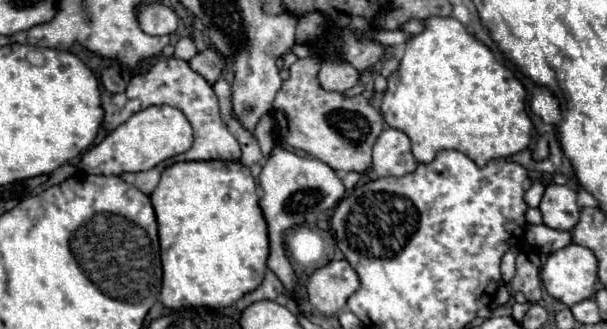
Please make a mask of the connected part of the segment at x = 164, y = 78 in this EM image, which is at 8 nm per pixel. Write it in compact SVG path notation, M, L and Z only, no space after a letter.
M163 56L147 72L133 74L125 92L113 94L109 98L109 102L103 102L103 110L105 110L103 130L107 134L113 132L119 124L129 120L135 112L145 110L145 108L155 106L155 104L167 104L167 106L179 108L193 126L195 142L187 152L183 152L183 154L179 154L175 158L169 158L169 160L157 164L155 168L151 168L147 172L135 172L135 174L123 174L121 176L125 182L133 184L143 194L149 196L153 192L153 188L159 184L161 170L165 166L169 166L169 164L175 164L175 162L181 162L181 160L231 160L231 162L237 162L241 158L239 142L235 140L235 136L229 132L229 128L225 126L225 122L221 118L217 96L215 96L213 88L207 84L207 80L203 80L203 76L199 76L197 72L191 72L191 68L189 68L189 64L185 60L179 60L175 56L169 56L169 58Z

